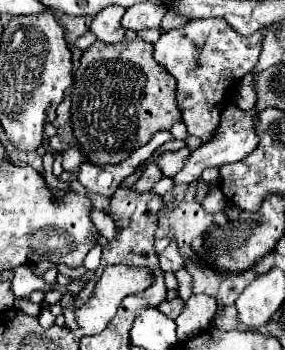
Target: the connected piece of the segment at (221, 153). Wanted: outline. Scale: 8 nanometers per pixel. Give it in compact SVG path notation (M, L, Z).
M225 106L221 112L221 124L217 128L217 132L211 136L209 142L203 142L197 150L193 150L185 162L185 166L173 176L175 184L191 184L195 180L199 180L201 172L209 166L223 166L223 164L231 164L231 162L239 162L245 156L249 156L249 152L255 150L257 146L257 134L255 134L255 114L257 110L239 110L235 106Z

